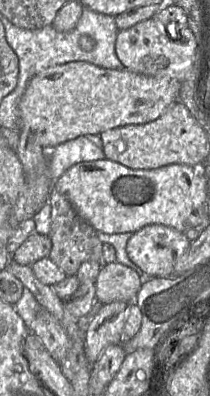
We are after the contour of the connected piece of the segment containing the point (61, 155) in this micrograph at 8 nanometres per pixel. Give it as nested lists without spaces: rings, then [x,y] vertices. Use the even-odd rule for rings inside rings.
[[[87,136],[66,141],[47,152],[49,175],[53,183],[75,164],[104,159],[103,150]]]

